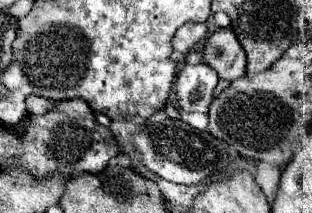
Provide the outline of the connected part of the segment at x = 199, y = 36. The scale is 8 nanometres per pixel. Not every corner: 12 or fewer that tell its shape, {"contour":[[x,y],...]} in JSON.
{"contour":[[186,23],[172,37],[186,63],[198,63],[196,45],[208,33],[206,23]]}

